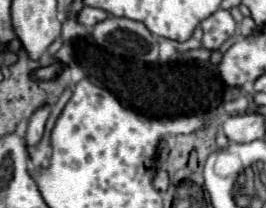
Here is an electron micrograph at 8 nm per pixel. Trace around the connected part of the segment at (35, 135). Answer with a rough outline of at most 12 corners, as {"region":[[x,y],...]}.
{"region":[[42,106],[34,112],[26,142],[30,150],[42,140],[50,106]]}

